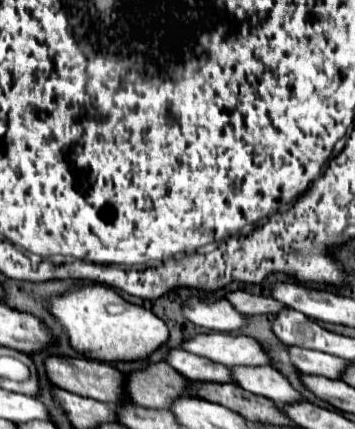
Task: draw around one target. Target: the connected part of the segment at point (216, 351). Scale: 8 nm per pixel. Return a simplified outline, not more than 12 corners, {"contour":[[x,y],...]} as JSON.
{"contour":[[206,333],[182,347],[228,367],[272,365],[254,337]]}

